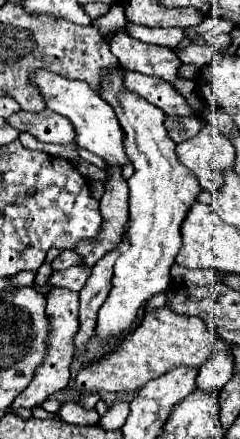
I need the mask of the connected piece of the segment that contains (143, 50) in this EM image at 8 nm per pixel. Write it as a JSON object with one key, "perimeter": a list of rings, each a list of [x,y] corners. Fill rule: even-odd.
{"perimeter":[[[117,32],[111,38],[109,46],[125,70],[159,76],[159,78],[175,84],[175,88],[187,98],[187,102],[191,102],[191,106],[197,112],[203,110],[203,104],[197,98],[197,82],[177,76],[177,68],[179,68],[181,60],[173,54],[171,48],[151,46],[151,44],[133,40],[125,32]]]}

